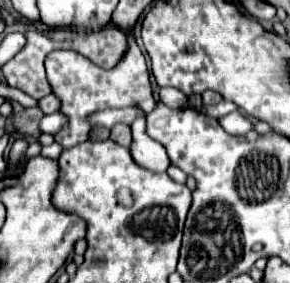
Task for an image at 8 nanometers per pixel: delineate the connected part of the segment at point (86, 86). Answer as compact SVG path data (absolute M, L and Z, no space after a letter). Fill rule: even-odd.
M129 34L129 38L131 38L131 46L129 46L127 54L123 56L123 62L119 62L119 66L115 66L111 70L103 70L103 68L95 66L93 62L87 62L85 56L81 56L77 52L71 52L71 50L57 50L57 52L51 52L47 56L47 60L45 60L47 78L49 78L51 86L53 86L53 94L61 98L61 112L69 116L69 124L55 134L55 142L59 142L65 148L71 148L71 146L77 146L79 142L85 142L87 136L89 136L89 130L93 128L87 122L87 116L97 112L97 110L103 110L105 106L138 106L140 108L154 109L156 101L153 98L153 94L151 94L151 84L149 84L149 72L147 72L147 66L145 66L145 56L139 50L139 46L135 44L131 34Z

